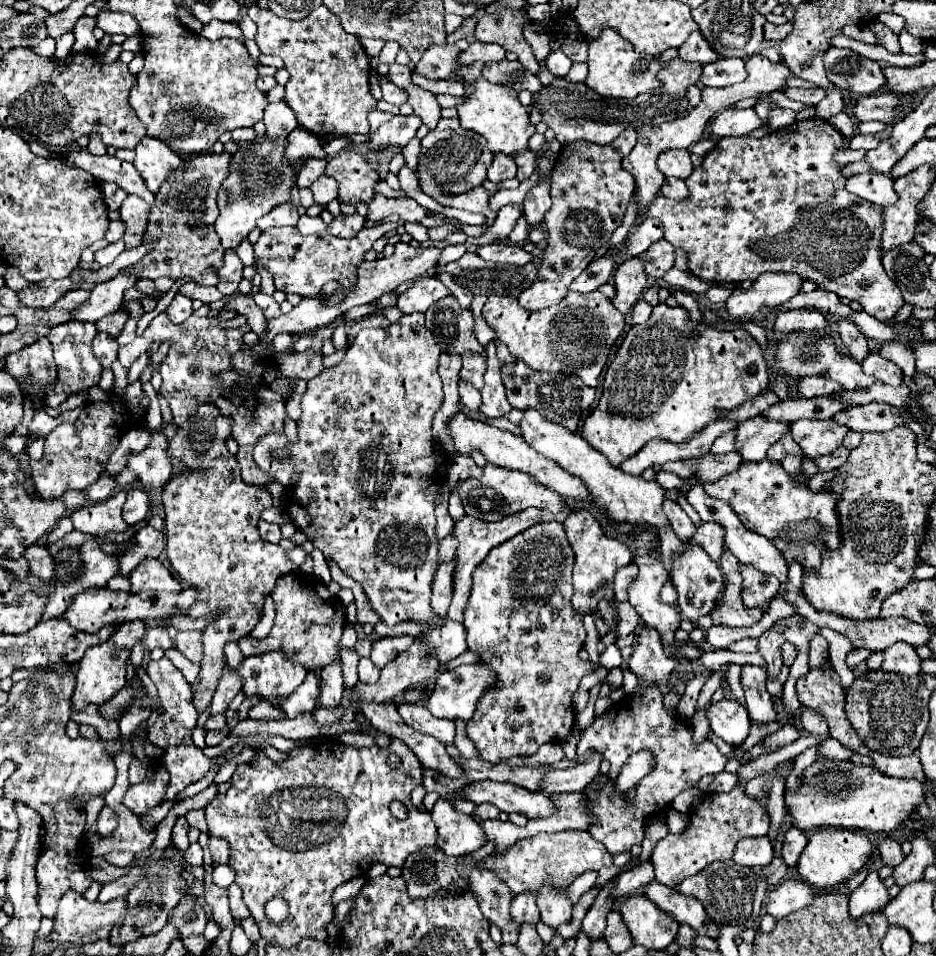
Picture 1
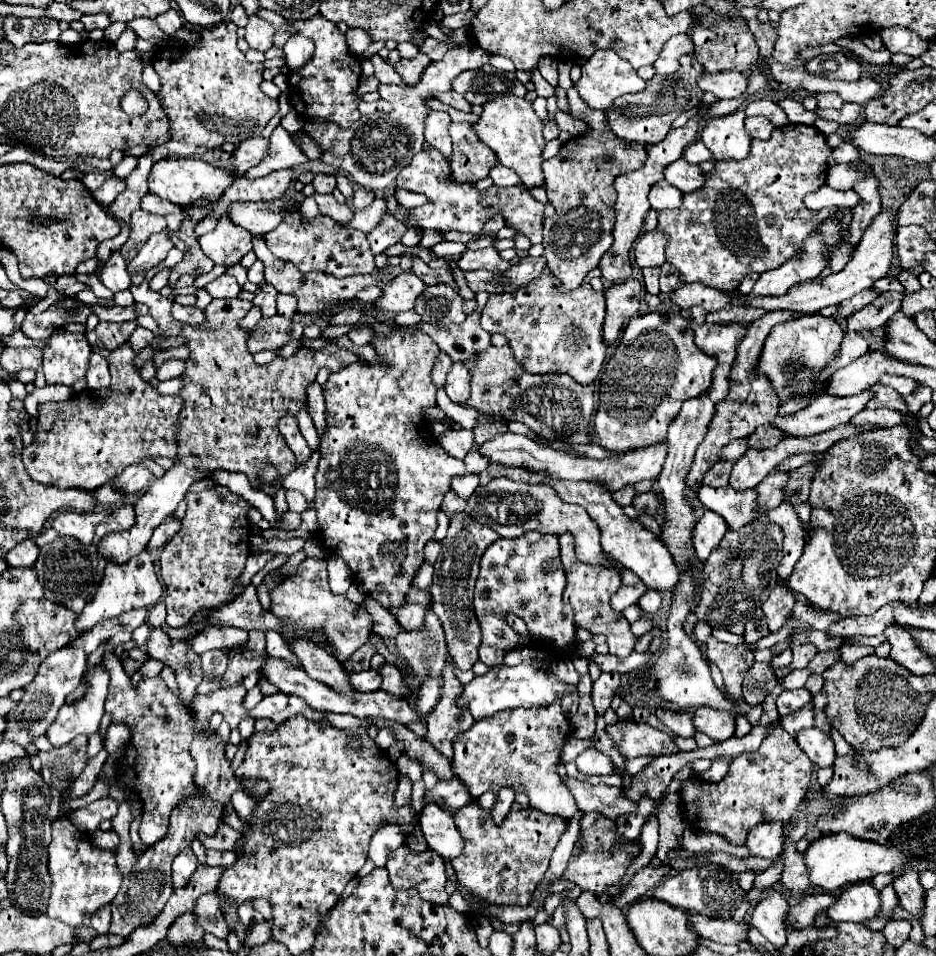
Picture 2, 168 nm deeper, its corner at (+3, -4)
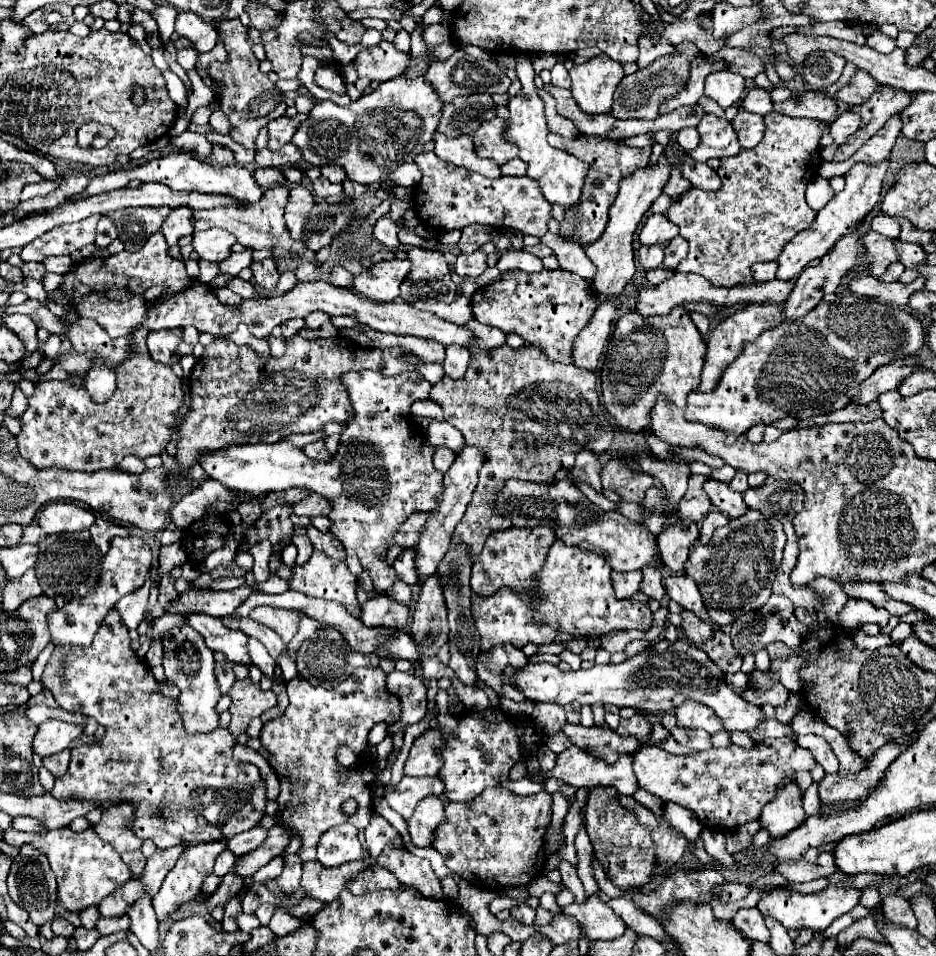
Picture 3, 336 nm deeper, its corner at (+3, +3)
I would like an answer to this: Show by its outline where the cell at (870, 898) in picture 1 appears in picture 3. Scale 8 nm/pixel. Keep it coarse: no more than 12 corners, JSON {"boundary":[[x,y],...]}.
{"boundary":[[770,890],[756,908],[784,928],[826,930],[860,890]]}

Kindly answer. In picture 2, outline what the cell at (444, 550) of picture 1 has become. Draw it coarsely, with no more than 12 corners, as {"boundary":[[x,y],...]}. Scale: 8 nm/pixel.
{"boundary":[[424,563],[412,585],[428,589],[434,573],[430,563]]}

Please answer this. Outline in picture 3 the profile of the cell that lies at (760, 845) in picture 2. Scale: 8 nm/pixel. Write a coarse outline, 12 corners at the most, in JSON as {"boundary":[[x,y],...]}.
{"boundary":[[788,782],[762,810],[762,828],[784,836],[806,820],[802,790]]}

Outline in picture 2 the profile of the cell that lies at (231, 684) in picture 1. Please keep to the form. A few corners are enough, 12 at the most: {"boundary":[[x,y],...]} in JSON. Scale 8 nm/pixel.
{"boundary":[[264,631],[228,651],[222,687],[240,685],[266,661]]}

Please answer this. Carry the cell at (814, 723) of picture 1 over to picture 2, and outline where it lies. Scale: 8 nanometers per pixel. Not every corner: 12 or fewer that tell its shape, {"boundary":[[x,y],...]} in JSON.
{"boundary":[[816,727],[798,733],[798,747],[818,767],[836,757],[828,733]]}

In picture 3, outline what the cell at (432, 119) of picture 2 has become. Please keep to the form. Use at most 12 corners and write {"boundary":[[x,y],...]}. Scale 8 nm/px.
{"boundary":[[434,134],[434,154],[486,178],[502,176],[500,164],[480,158],[474,138]]}

